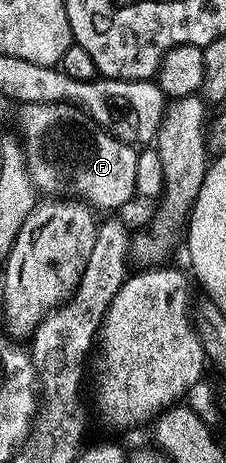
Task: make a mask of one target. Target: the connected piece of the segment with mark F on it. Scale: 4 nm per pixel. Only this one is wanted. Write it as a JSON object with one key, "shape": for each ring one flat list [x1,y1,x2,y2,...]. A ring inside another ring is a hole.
{"shape":[[67,101,19,106,20,135,32,186,52,199,75,199,93,210,116,211,136,197,134,167,137,150,107,133,80,106]]}

